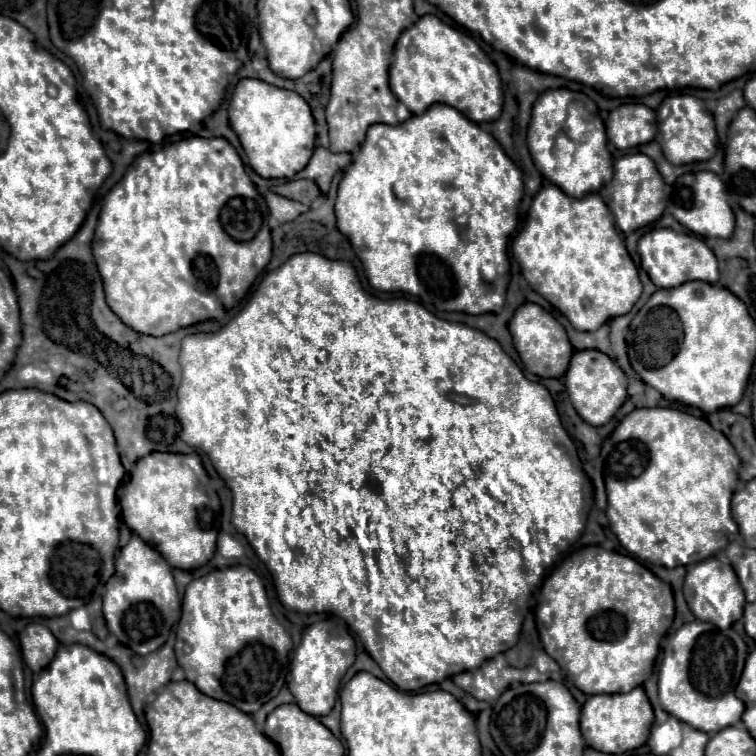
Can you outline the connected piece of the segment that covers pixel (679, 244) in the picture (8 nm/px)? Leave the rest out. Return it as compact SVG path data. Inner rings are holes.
M654 228L646 232L636 246L642 270L650 276L656 288L674 288L690 280L702 280L708 284L718 282L718 262L708 244L692 234L678 234L672 228Z

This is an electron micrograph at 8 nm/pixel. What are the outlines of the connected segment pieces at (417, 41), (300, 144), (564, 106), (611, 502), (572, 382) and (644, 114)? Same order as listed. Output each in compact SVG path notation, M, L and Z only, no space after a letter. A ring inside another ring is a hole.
M426 14L416 24L406 28L396 42L394 62L390 64L390 90L406 104L412 114L422 114L428 106L442 102L460 110L472 122L494 122L502 114L502 82L494 62L482 52L474 38L444 24L440 18Z
M242 78L228 106L230 126L238 134L250 168L262 178L292 178L310 162L316 128L306 100L290 90L256 78Z
M546 90L532 108L528 150L538 172L562 188L568 196L580 198L584 194L598 192L602 184L612 180L612 156L606 146L604 122L598 116L596 104L584 94L570 90Z
M636 408L632 410L612 432L612 436L608 438L610 444L610 454L606 458L606 472L604 472L604 482L607 493L608 506L606 508L606 516L610 520L610 530L616 534L616 538L620 540L620 544L638 560L642 562L650 562L656 566L666 566L666 568L676 568L676 566L686 566L692 562L702 562L708 556L712 556L716 550L720 550L720 530L722 530L722 548L730 542L730 534L738 532L736 522L732 520L732 512L730 512L730 500L732 494L738 486L738 468L740 468L740 458L734 450L734 446L728 442L728 438L714 430L704 418L694 418L692 414L686 414L682 410L674 410L674 408Z
M600 350L574 352L574 356L570 360L570 368L564 378L566 378L566 390L570 396L570 402L574 404L576 412L592 426L606 424L614 416L614 412L624 404L624 400L628 398L626 374L614 360L610 360Z
M622 104L610 112L606 122L608 140L620 150L654 140L656 130L656 112L644 104Z

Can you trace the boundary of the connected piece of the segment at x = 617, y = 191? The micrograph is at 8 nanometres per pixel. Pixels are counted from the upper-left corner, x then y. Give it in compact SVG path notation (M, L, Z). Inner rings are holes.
M626 154L616 160L614 164L614 194L610 200L610 210L614 214L616 226L624 232L630 234L642 226L648 226L656 222L662 212L664 212L664 182L654 166L654 162L644 156L644 154Z

